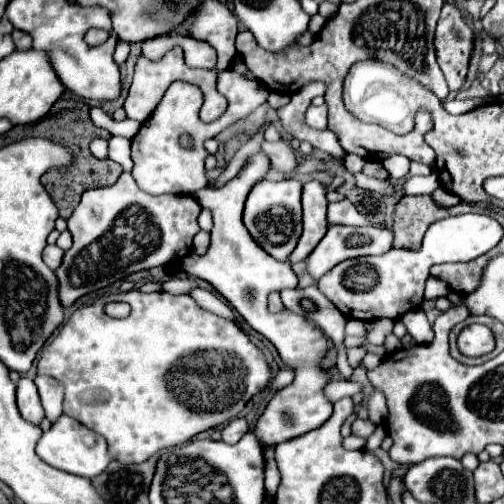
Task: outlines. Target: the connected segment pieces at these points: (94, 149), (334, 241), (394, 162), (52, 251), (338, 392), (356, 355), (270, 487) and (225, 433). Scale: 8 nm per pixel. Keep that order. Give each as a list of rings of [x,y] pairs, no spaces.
[[[96,138],[92,140],[90,144],[90,152],[96,156],[96,158],[108,158],[108,142],[104,138]]]
[[[330,226],[320,244],[306,258],[306,272],[318,282],[326,272],[330,272],[336,264],[346,258],[358,258],[368,254],[384,254],[392,248],[392,232],[382,226]]]
[[[388,156],[382,164],[386,166],[386,170],[390,172],[392,178],[404,178],[404,176],[408,176],[410,160],[406,156]]]
[[[46,246],[46,248],[44,248],[44,254],[42,254],[44,262],[46,262],[48,268],[52,268],[52,270],[56,270],[56,266],[60,266],[62,256],[64,256],[64,250],[60,250],[58,246]]]
[[[332,380],[328,386],[326,386],[326,396],[336,402],[344,396],[354,396],[362,390],[362,384],[358,382],[352,382],[352,380]]]
[[[358,346],[358,348],[348,348],[348,362],[352,368],[358,368],[362,364],[362,358],[366,356],[366,348]]]
[[[272,446],[264,448],[264,454],[266,454],[266,492],[270,498],[274,498],[276,490],[280,486],[280,472],[278,472],[278,466],[274,460],[274,448]]]
[[[234,418],[234,420],[230,420],[230,422],[224,426],[224,430],[222,430],[222,440],[224,440],[226,444],[236,444],[248,430],[250,430],[250,428],[248,428],[248,422],[246,422],[244,418]]]

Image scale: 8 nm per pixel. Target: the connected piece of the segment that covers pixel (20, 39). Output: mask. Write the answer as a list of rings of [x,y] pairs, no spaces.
[[[14,30],[12,32],[12,38],[14,38],[18,50],[28,50],[32,46],[32,36],[30,34],[24,34],[22,30]]]

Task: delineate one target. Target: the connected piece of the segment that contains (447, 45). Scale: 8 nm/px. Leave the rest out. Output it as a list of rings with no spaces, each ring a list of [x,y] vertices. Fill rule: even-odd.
[[[446,2],[442,6],[442,14],[436,26],[437,62],[446,74],[446,82],[452,90],[462,88],[470,64],[470,56],[474,50],[474,34],[472,28],[462,18],[460,10]],[[452,26],[458,30],[458,38],[452,36]]]

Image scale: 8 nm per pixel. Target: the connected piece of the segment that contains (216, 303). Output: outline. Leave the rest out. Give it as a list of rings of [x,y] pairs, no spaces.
[[[196,288],[196,290],[190,292],[190,296],[192,296],[202,308],[206,308],[206,310],[210,310],[210,312],[214,312],[214,314],[220,314],[221,317],[230,318],[232,322],[236,320],[233,309],[230,308],[228,304],[224,304],[218,296],[214,296],[212,292],[202,290],[202,288]]]

